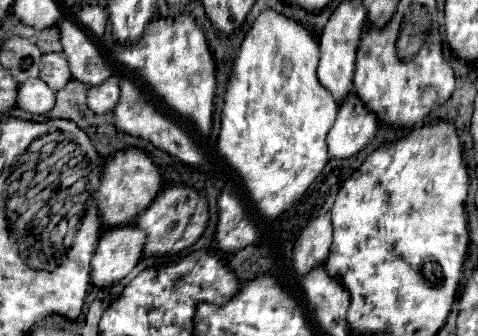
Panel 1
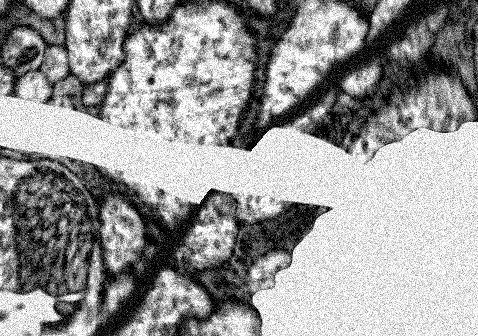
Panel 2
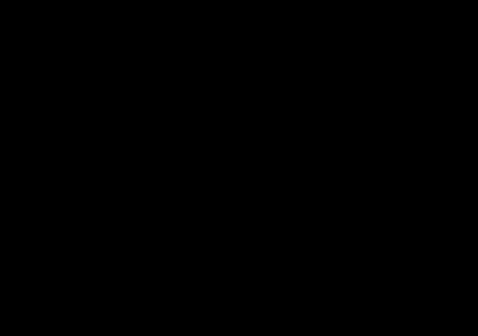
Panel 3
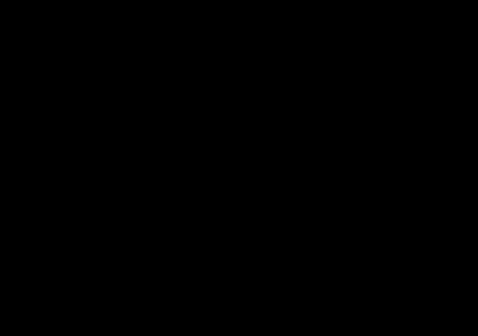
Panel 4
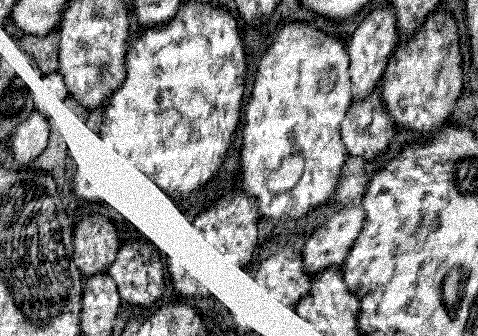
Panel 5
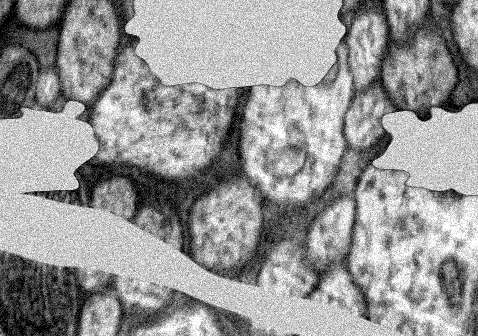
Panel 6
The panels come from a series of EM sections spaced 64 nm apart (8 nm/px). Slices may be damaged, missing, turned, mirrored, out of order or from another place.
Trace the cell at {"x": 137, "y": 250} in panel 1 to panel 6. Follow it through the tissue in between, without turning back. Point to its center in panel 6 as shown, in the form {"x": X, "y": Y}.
{"x": 100, "y": 317}

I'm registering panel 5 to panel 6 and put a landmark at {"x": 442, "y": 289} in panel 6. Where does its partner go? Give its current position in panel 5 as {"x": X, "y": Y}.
{"x": 440, "y": 304}

